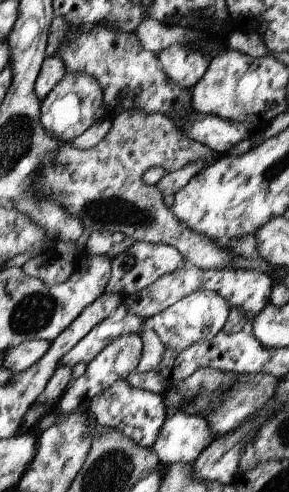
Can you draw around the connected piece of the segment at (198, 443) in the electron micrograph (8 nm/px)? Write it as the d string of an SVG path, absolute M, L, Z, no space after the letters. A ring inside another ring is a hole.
M177 411L166 417L151 449L158 455L164 469L175 463L193 464L213 439L203 417Z

